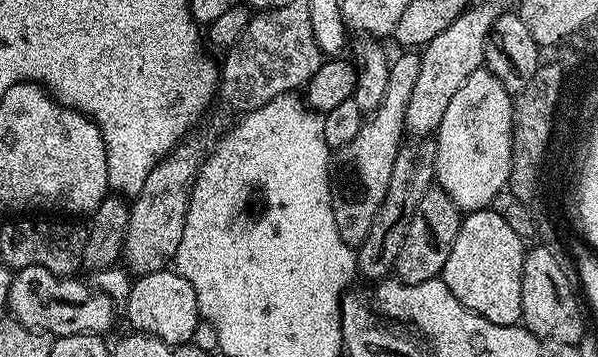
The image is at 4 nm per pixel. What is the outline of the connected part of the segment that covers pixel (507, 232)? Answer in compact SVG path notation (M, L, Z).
M491 209L471 211L461 220L459 237L455 237L455 245L451 245L451 253L447 256L447 265L441 271L440 278L444 279L447 289L451 289L451 293L455 293L457 300L459 300L467 310L474 311L479 317L487 317L487 321L491 321L495 325L515 327L521 323L521 314L523 313L523 261L525 260L526 250L526 240L521 239L519 233L515 233L515 229L511 229L511 225L507 225L507 221L503 221L503 217L499 217L499 213L495 213Z

